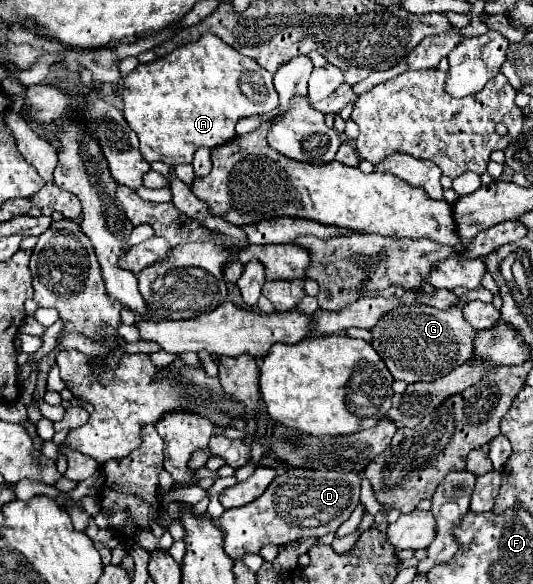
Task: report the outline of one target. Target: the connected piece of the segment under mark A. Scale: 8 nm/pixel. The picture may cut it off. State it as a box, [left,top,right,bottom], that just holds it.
[123,33,279,165]

